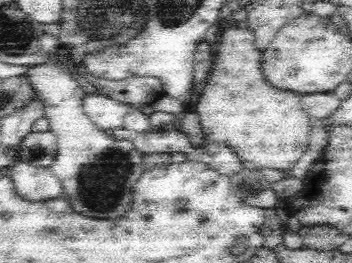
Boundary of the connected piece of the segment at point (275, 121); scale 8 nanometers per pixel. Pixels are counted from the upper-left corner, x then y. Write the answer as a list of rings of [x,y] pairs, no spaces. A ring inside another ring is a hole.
[[[231,27],[226,28],[219,37],[219,41],[216,43],[213,54],[213,66],[210,70],[210,77],[207,78],[208,83],[204,85],[202,90],[202,95],[198,99],[195,112],[198,113],[201,123],[202,137],[205,142],[209,143],[219,143],[224,144],[226,147],[229,147],[234,151],[234,153],[242,160],[243,166],[246,170],[262,171],[262,169],[276,169],[276,171],[286,171],[290,170],[296,165],[296,162],[306,153],[309,144],[310,130],[313,127],[313,122],[310,119],[310,116],[304,109],[302,109],[302,103],[300,103],[300,97],[296,97],[294,93],[288,93],[288,91],[278,91],[274,87],[270,87],[262,73],[260,73],[260,51],[254,47],[254,34],[248,28],[237,28]]]

